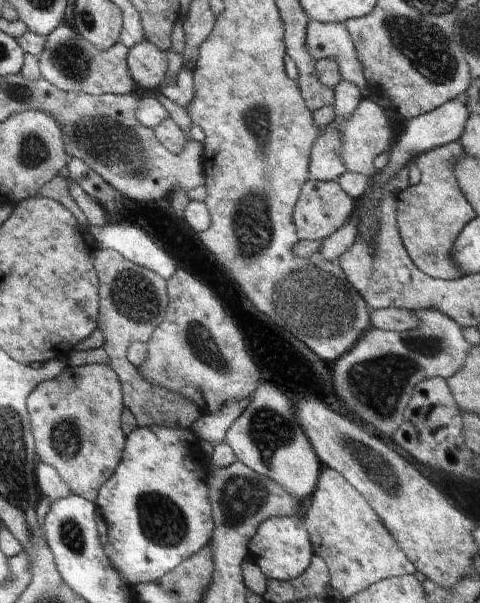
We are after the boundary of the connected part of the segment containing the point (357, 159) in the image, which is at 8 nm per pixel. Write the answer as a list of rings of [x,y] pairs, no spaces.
[[[362,98],[355,113],[341,129],[343,148],[341,158],[351,173],[360,173],[374,179],[378,170],[374,166],[374,159],[379,154],[387,154],[390,146],[396,140],[392,135],[392,126],[385,114],[385,109],[378,106],[370,98]]]

